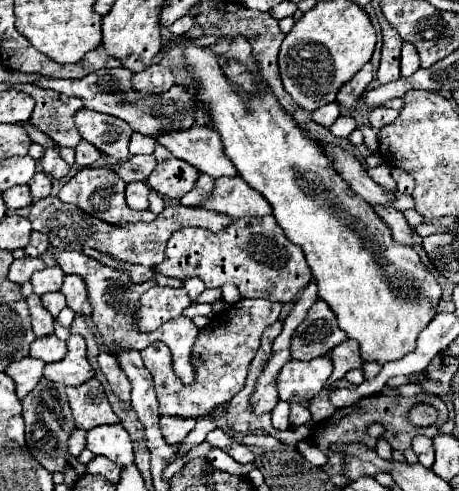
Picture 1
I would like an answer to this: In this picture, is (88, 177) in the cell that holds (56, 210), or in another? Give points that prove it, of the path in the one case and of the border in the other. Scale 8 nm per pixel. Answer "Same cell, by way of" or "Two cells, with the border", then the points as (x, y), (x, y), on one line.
Two cells, with the border (57, 197), (63, 200), (64, 203), (76, 205), (84, 213), (97, 217), (100, 221), (114, 225), (124, 226), (131, 222), (149, 222), (151, 219)

